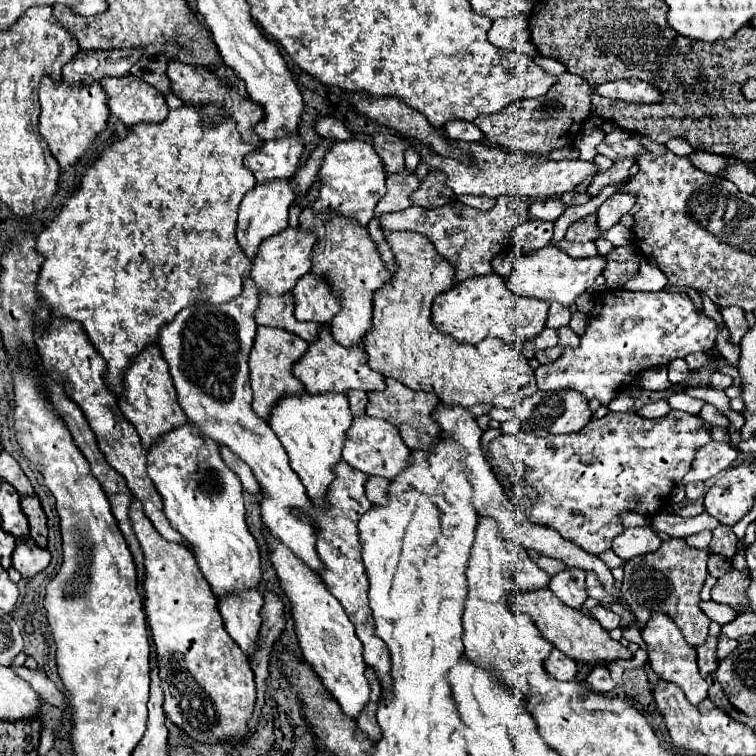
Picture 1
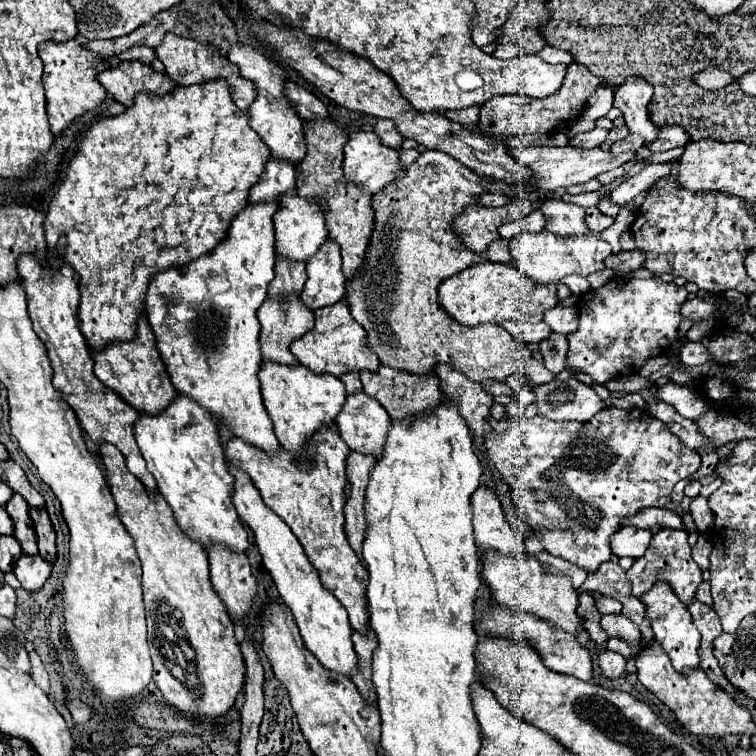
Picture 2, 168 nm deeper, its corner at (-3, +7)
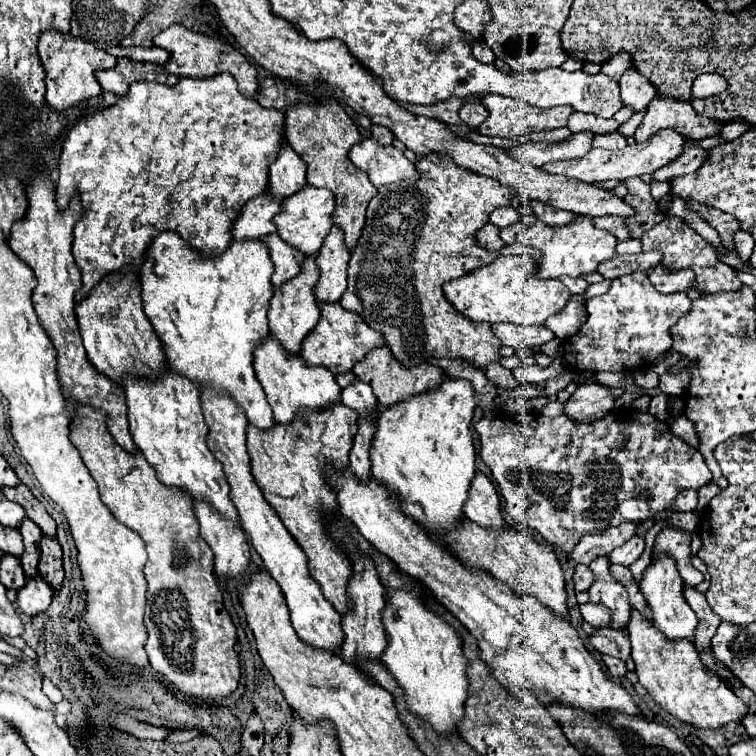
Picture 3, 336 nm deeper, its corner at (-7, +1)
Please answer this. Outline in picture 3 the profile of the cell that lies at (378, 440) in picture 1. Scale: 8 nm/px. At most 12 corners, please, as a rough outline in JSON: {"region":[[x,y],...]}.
{"region":[[361,380],[341,390],[341,402],[359,418],[377,410],[371,386]]}

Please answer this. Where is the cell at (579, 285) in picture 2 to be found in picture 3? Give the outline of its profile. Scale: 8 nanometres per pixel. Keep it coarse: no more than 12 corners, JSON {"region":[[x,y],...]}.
{"region":[[571,276],[559,278],[571,294],[583,294],[587,282]]}

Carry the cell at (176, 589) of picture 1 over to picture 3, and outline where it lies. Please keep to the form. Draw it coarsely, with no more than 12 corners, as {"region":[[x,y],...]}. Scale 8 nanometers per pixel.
{"region":[[103,410],[71,442],[145,542],[145,650],[193,702],[229,696],[237,634],[193,498]]}

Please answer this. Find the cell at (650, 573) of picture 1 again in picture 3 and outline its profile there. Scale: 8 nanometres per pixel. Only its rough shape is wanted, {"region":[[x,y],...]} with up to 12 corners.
{"region":[[667,524],[655,540],[653,554],[677,560],[687,586],[703,582],[691,564],[691,532]]}

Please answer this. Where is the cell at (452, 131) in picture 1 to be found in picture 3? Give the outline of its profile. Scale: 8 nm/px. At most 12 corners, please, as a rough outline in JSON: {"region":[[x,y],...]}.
{"region":[[465,102],[459,116],[471,128],[487,118],[481,102]]}

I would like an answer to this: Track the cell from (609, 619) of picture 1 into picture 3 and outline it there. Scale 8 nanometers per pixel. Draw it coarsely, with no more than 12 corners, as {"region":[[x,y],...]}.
{"region":[[599,604],[579,606],[583,620],[595,628],[611,622],[611,612]]}

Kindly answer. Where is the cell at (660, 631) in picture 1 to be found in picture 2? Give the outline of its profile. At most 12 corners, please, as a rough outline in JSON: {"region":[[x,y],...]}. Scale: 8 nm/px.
{"region":[[667,584],[643,594],[645,618],[677,672],[699,668],[699,630]]}

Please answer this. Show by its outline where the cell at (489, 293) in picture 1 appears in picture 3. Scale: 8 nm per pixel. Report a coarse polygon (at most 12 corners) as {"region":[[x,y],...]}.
{"region":[[499,256],[443,286],[475,322],[543,324],[571,298],[537,260]]}

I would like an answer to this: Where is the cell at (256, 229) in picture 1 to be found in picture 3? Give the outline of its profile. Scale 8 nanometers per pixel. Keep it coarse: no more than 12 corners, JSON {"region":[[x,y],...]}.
{"region":[[171,230],[139,280],[167,366],[275,424],[263,242],[207,256]]}

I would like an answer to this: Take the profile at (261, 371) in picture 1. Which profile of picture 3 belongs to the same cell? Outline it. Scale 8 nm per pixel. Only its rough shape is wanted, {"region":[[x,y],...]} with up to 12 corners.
{"region":[[317,254],[275,288],[269,328],[291,354],[319,322]]}

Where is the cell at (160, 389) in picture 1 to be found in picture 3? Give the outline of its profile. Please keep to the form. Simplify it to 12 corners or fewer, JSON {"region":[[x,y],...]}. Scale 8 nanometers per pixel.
{"region":[[135,276],[75,306],[89,362],[121,382],[165,370]]}

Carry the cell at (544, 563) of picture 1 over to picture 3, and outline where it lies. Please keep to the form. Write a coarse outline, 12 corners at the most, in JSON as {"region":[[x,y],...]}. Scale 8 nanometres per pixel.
{"region":[[577,566],[575,592],[589,590],[595,582],[589,566]]}

